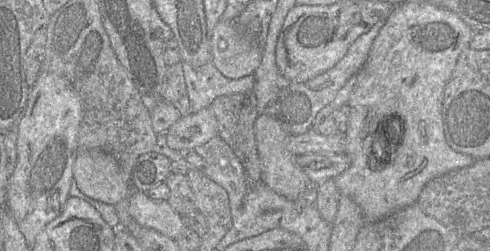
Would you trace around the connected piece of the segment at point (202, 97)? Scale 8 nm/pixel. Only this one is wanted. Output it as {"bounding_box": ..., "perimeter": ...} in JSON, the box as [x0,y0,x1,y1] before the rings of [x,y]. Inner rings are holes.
{"bounding_box":[183,62,256,113],"perimeter":[[[183,62],[183,73],[192,113],[212,105],[220,96],[252,91],[256,81],[255,73],[239,79],[227,78],[212,62],[201,67]]]}

